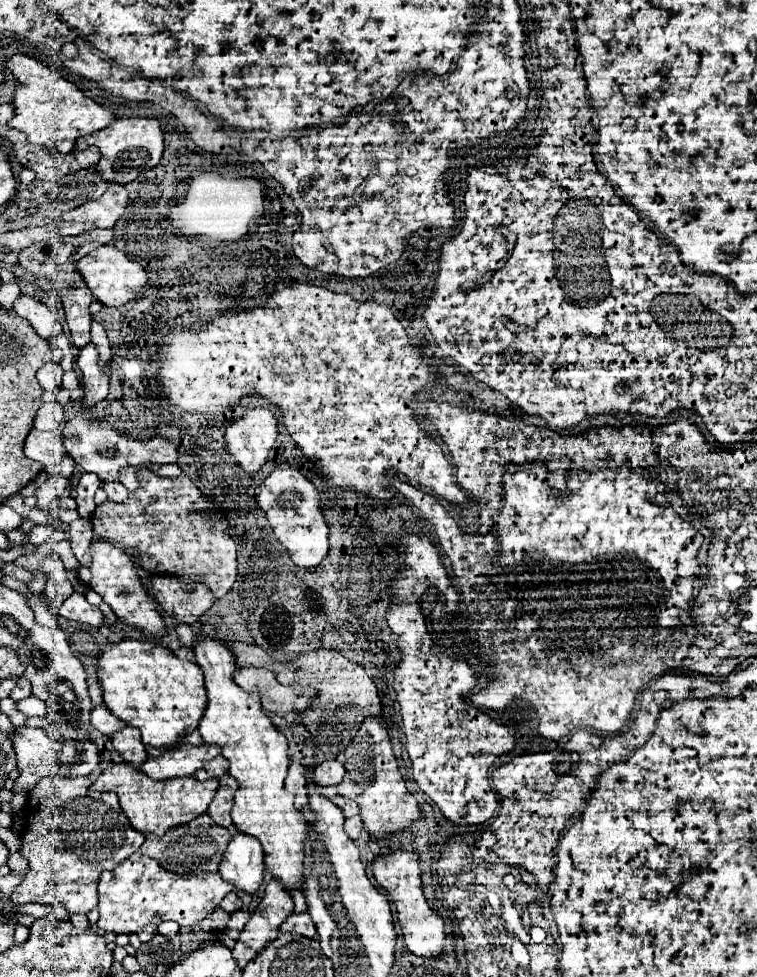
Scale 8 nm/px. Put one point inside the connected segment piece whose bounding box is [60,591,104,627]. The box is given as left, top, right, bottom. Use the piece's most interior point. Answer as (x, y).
(76, 608)

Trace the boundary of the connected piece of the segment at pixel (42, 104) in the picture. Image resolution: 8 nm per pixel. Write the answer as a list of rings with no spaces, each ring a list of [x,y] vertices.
[[[12,55],[4,67],[14,73],[16,77],[16,91],[14,91],[14,117],[10,119],[10,127],[26,133],[28,141],[34,145],[42,145],[52,153],[70,153],[76,145],[76,139],[82,135],[96,133],[114,121],[114,115],[104,109],[102,105],[94,103],[92,99],[84,97],[84,93],[72,85],[70,81],[62,79],[40,61],[28,55]]]

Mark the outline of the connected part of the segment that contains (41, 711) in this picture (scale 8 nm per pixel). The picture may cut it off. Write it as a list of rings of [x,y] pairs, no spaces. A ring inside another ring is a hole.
[[[30,695],[30,697],[22,699],[22,701],[18,701],[18,703],[16,703],[16,709],[22,711],[26,717],[32,717],[32,715],[44,717],[44,715],[46,715],[46,703],[44,703],[42,699],[34,697],[34,695]]]

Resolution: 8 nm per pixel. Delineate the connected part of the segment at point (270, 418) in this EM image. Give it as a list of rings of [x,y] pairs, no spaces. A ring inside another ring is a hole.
[[[250,407],[246,409],[246,417],[230,423],[224,439],[226,439],[226,449],[232,455],[234,463],[242,467],[244,473],[254,475],[268,461],[270,457],[268,453],[276,441],[276,435],[278,435],[278,419],[274,417],[274,413],[268,407]]]

